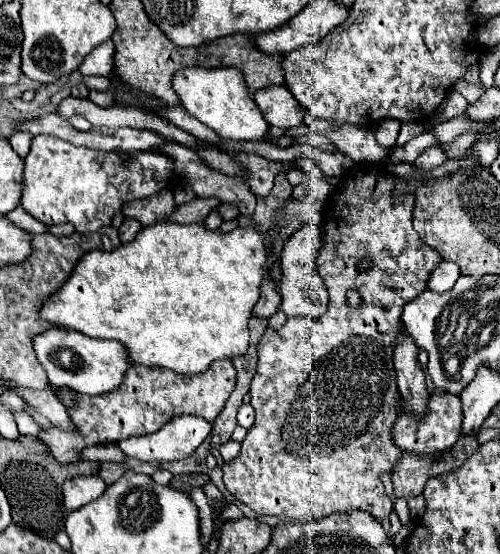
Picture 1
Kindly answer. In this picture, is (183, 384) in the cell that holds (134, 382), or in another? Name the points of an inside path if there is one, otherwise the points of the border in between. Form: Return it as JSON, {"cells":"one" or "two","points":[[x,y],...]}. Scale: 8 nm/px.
{"cells":"one","points":[[136,382],[148,397]]}

